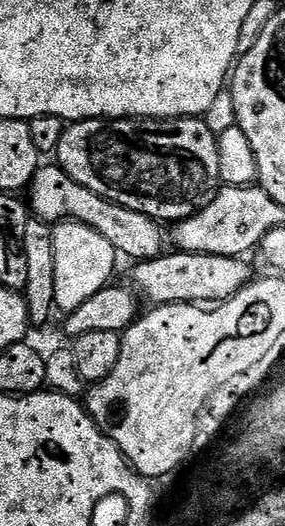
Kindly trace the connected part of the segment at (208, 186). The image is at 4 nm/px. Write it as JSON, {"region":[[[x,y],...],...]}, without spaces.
{"region":[[[202,117],[198,118],[86,118],[84,122],[70,123],[61,136],[61,144],[57,151],[57,165],[62,168],[77,184],[97,192],[97,196],[108,198],[111,202],[121,204],[125,208],[133,208],[133,212],[141,212],[145,216],[158,220],[160,223],[178,224],[183,219],[203,210],[214,200],[221,189],[221,156],[219,155],[218,137],[209,130]]]}

